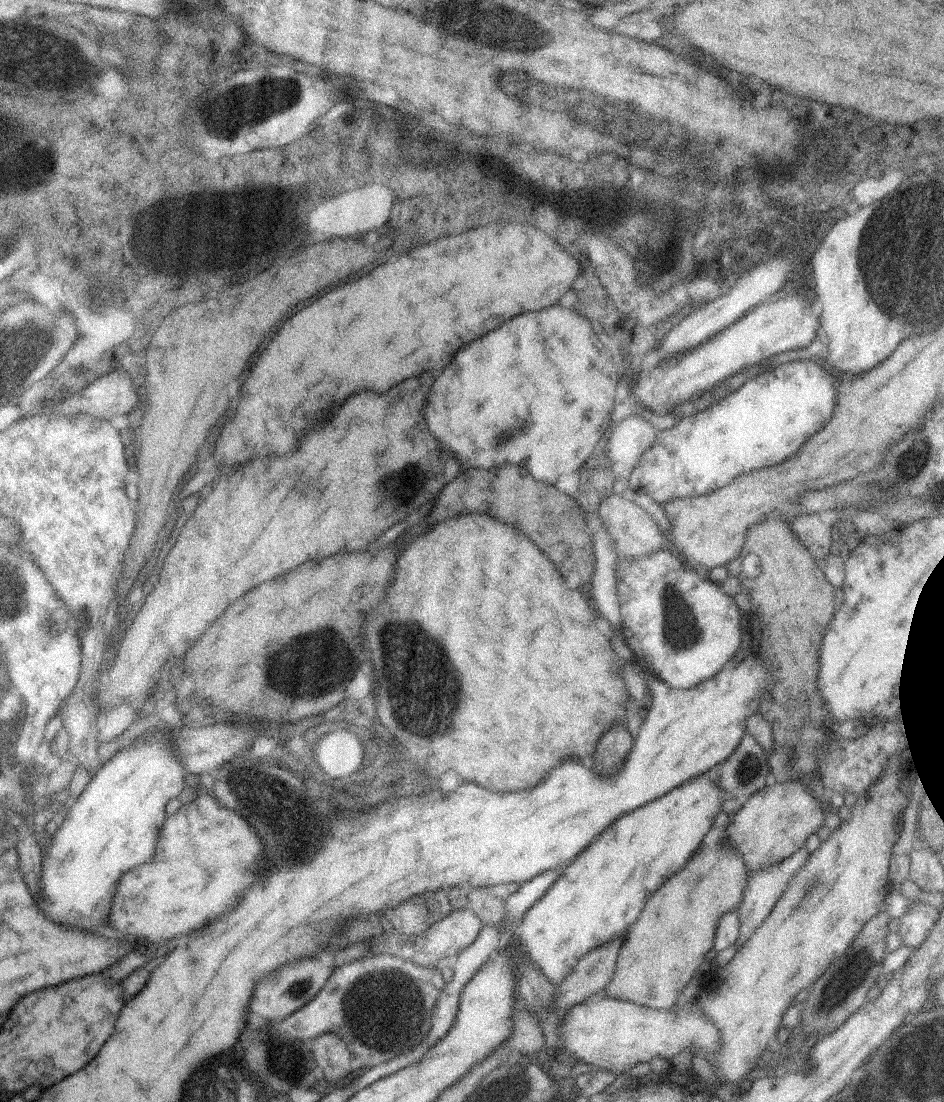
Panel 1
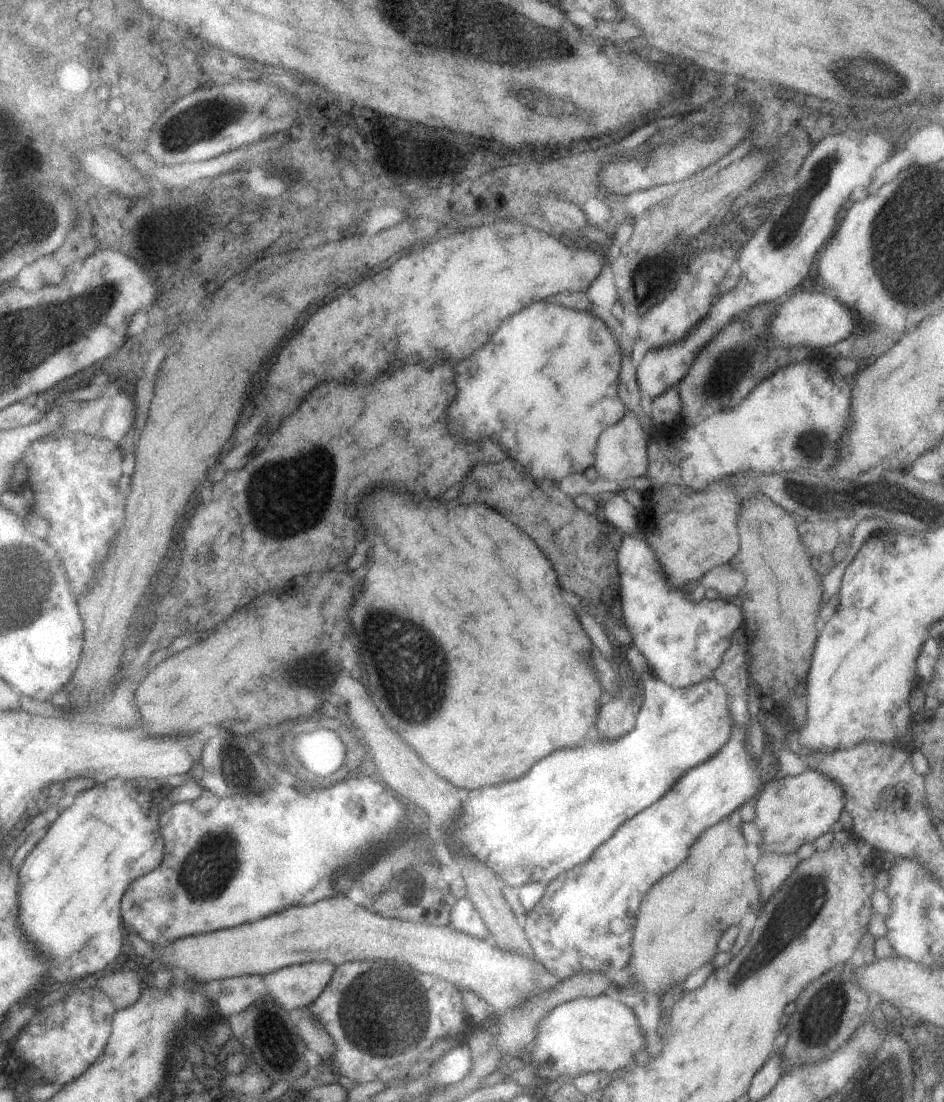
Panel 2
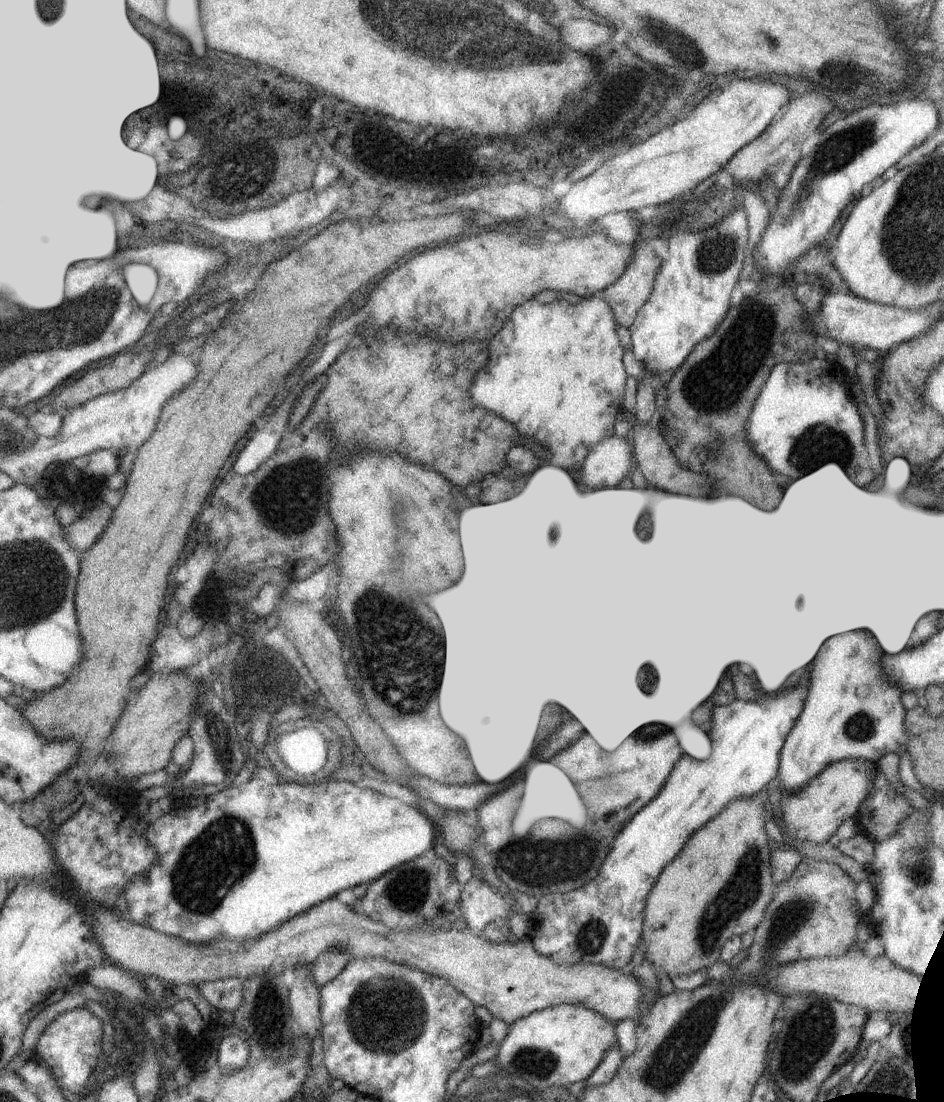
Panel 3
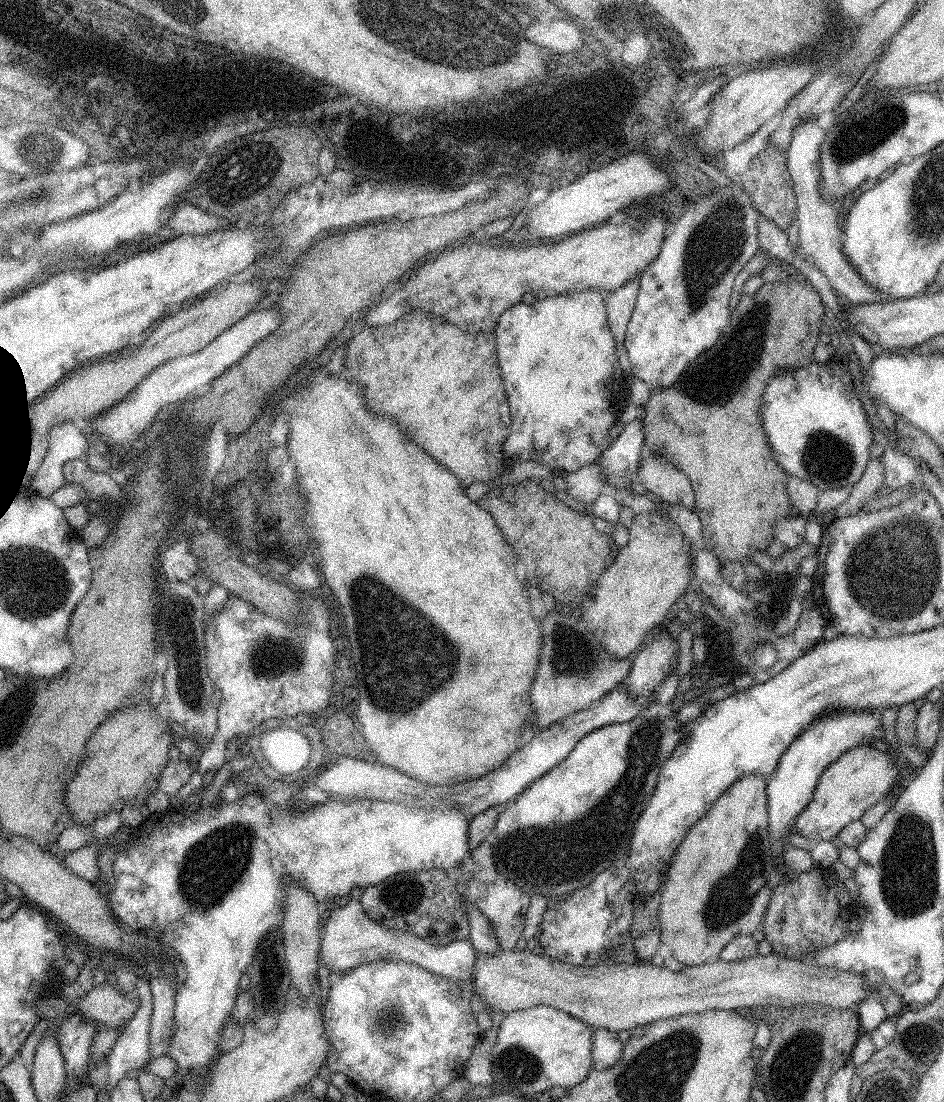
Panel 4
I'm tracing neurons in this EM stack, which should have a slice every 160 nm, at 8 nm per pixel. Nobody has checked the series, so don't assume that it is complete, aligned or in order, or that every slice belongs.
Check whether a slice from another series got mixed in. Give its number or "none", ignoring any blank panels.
none

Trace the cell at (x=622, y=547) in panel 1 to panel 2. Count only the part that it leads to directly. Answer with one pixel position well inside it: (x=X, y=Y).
(x=619, y=514)

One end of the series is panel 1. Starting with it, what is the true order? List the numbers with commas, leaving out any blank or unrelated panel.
1, 2, 3, 4

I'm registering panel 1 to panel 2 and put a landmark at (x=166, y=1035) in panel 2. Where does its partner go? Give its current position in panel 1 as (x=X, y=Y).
(x=166, y=1035)

